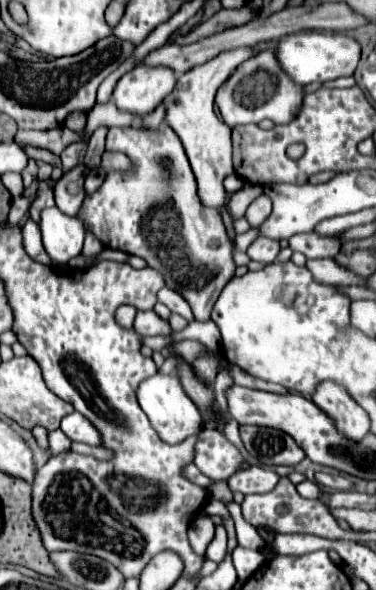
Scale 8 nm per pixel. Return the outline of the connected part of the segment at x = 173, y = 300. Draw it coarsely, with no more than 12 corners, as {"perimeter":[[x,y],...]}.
{"perimeter":[[162,287],[158,301],[192,321],[190,305],[174,289]]}

